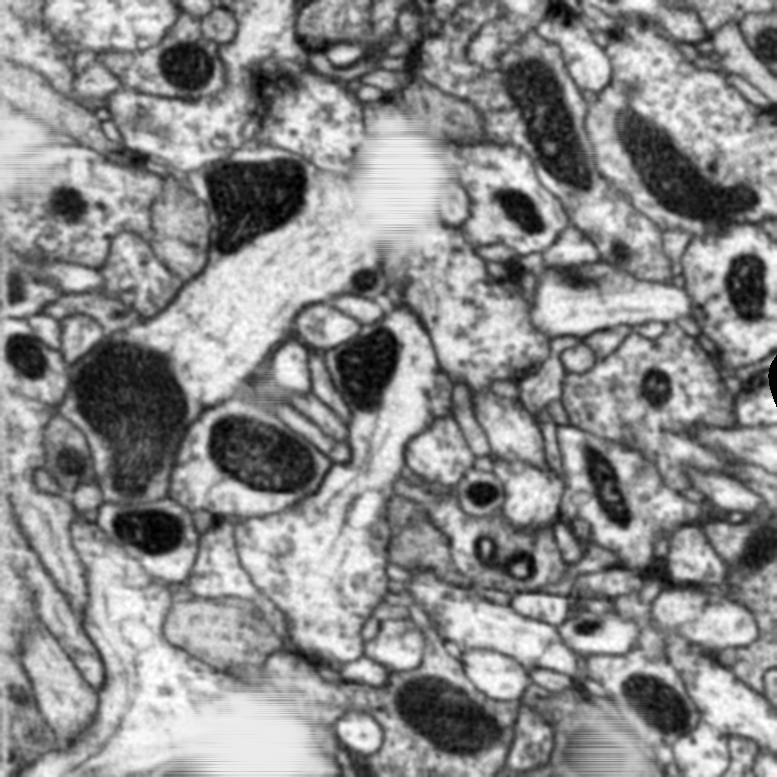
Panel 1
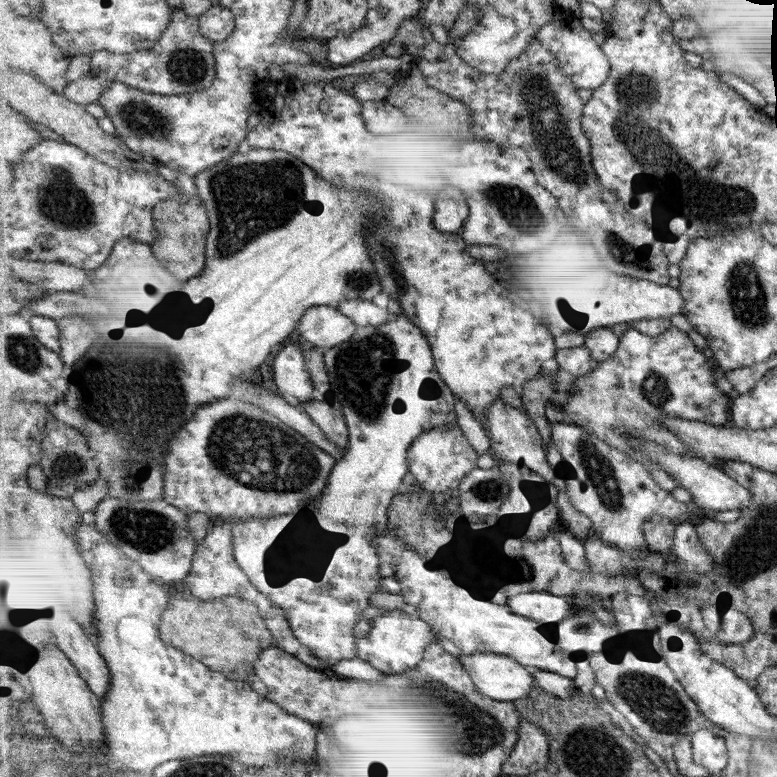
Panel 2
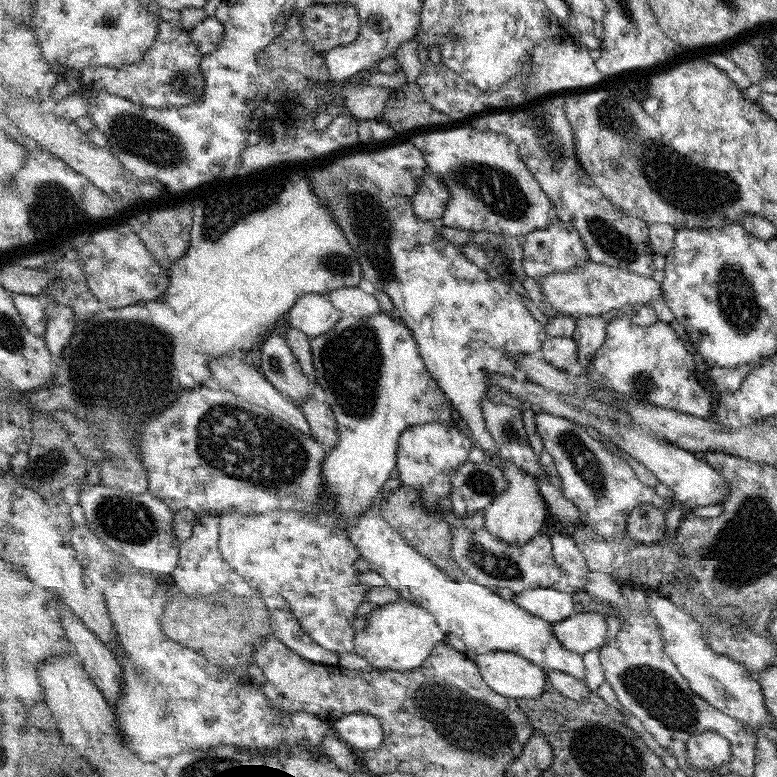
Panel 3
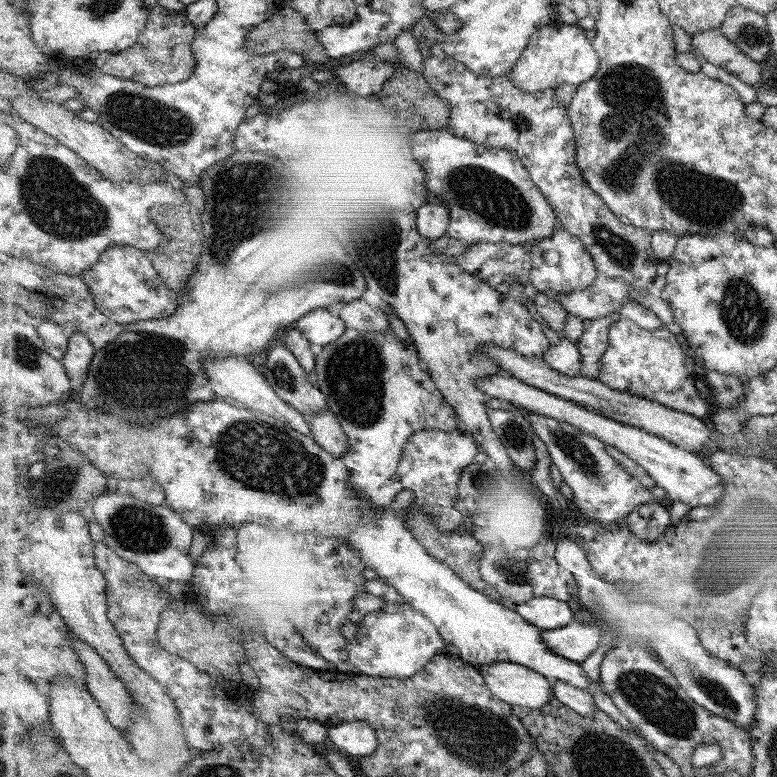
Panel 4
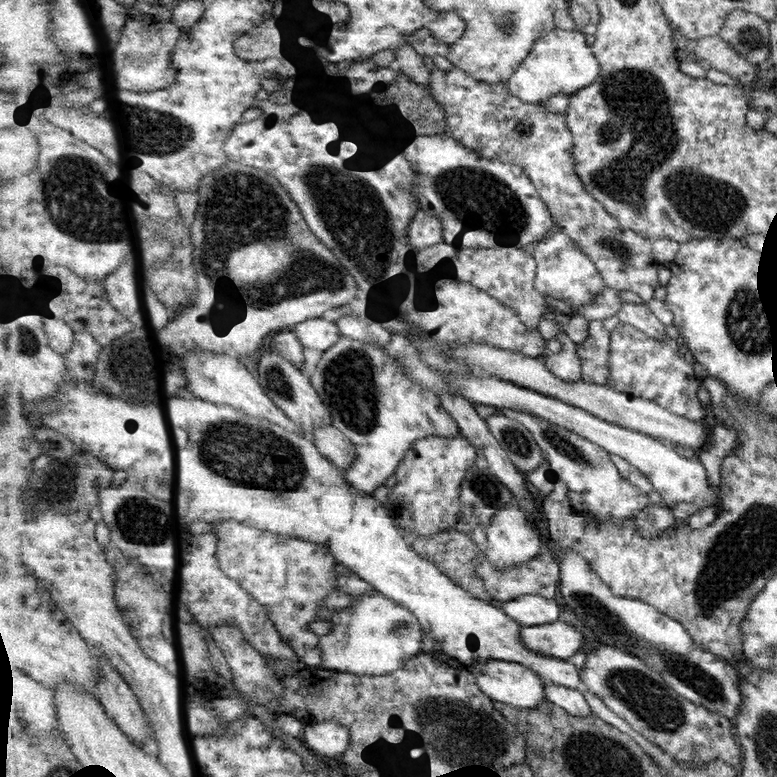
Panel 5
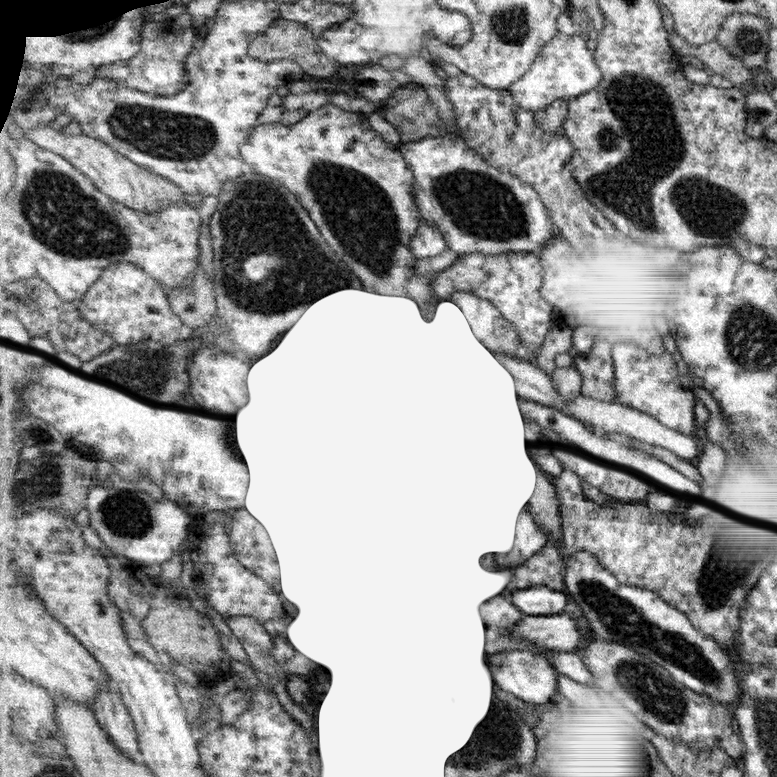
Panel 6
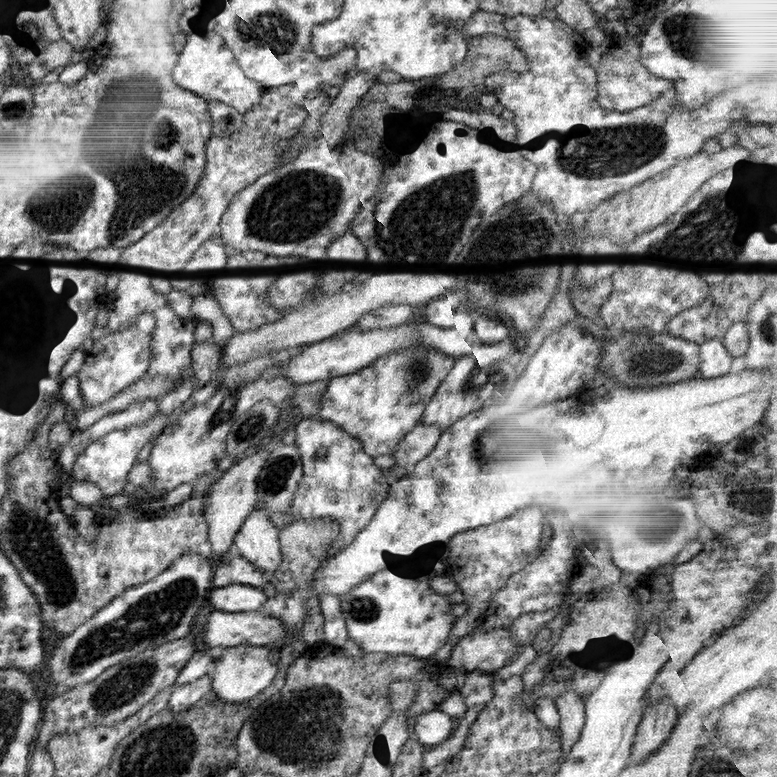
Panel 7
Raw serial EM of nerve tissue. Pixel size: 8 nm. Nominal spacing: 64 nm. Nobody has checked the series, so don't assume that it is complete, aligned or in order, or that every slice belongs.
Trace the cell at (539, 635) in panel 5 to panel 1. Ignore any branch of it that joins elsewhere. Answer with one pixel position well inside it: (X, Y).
(589, 635)

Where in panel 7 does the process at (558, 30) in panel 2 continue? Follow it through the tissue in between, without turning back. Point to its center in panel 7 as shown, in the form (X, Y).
(204, 67)

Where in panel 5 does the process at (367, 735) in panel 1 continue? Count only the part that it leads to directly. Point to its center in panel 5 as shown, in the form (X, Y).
(331, 738)

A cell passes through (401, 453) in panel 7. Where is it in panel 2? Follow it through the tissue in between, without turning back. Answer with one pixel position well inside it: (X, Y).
(330, 420)

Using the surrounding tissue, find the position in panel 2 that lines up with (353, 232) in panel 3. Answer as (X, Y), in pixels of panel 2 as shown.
(367, 249)

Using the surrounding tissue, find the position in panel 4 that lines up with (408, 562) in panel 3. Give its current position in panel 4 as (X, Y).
(426, 571)

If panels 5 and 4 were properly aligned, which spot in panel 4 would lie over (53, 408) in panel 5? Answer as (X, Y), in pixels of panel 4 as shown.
(47, 414)

